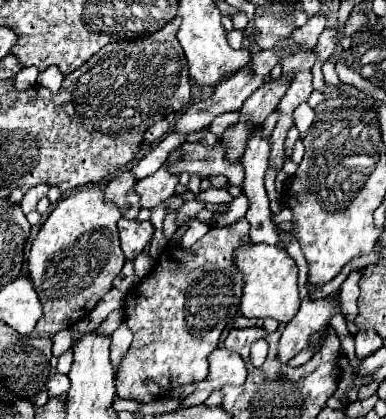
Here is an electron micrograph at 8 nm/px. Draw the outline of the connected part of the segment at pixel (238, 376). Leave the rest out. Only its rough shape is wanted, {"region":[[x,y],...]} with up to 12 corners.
{"region":[[218,347],[210,373],[196,389],[242,385],[246,367],[238,353]]}

